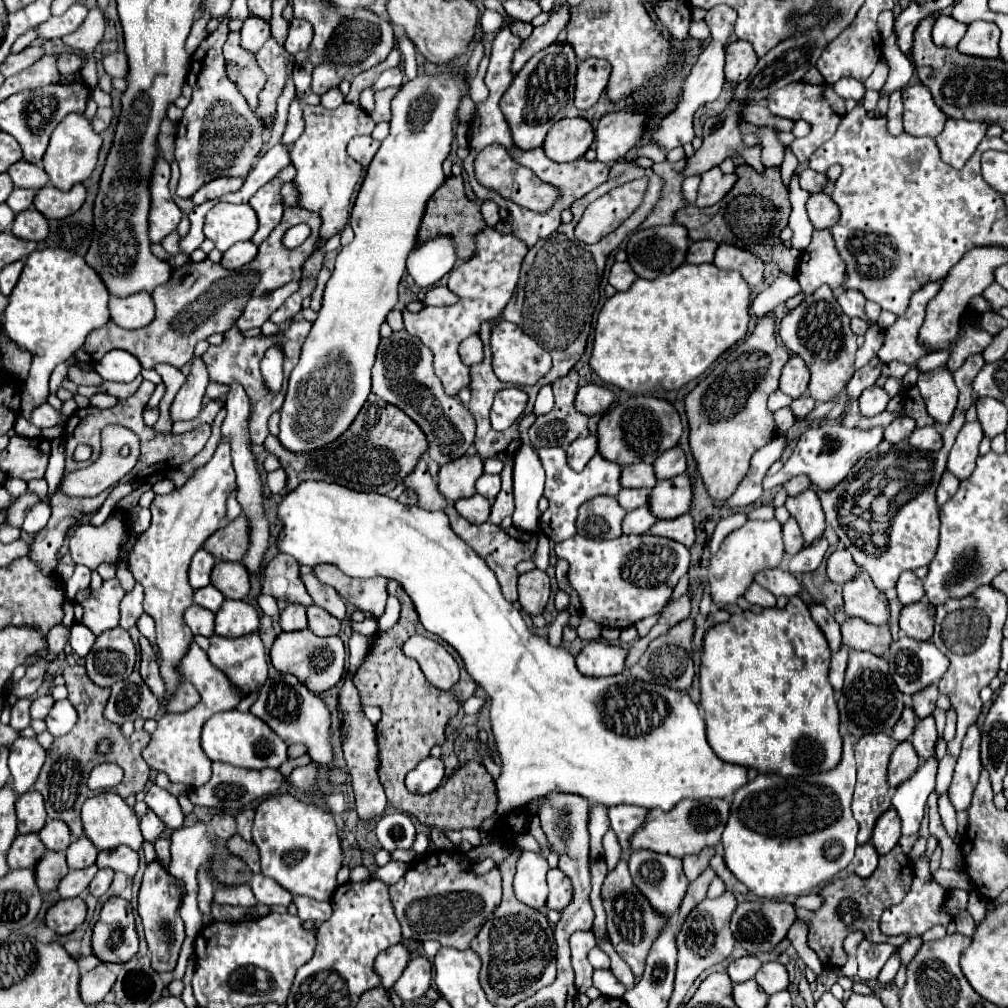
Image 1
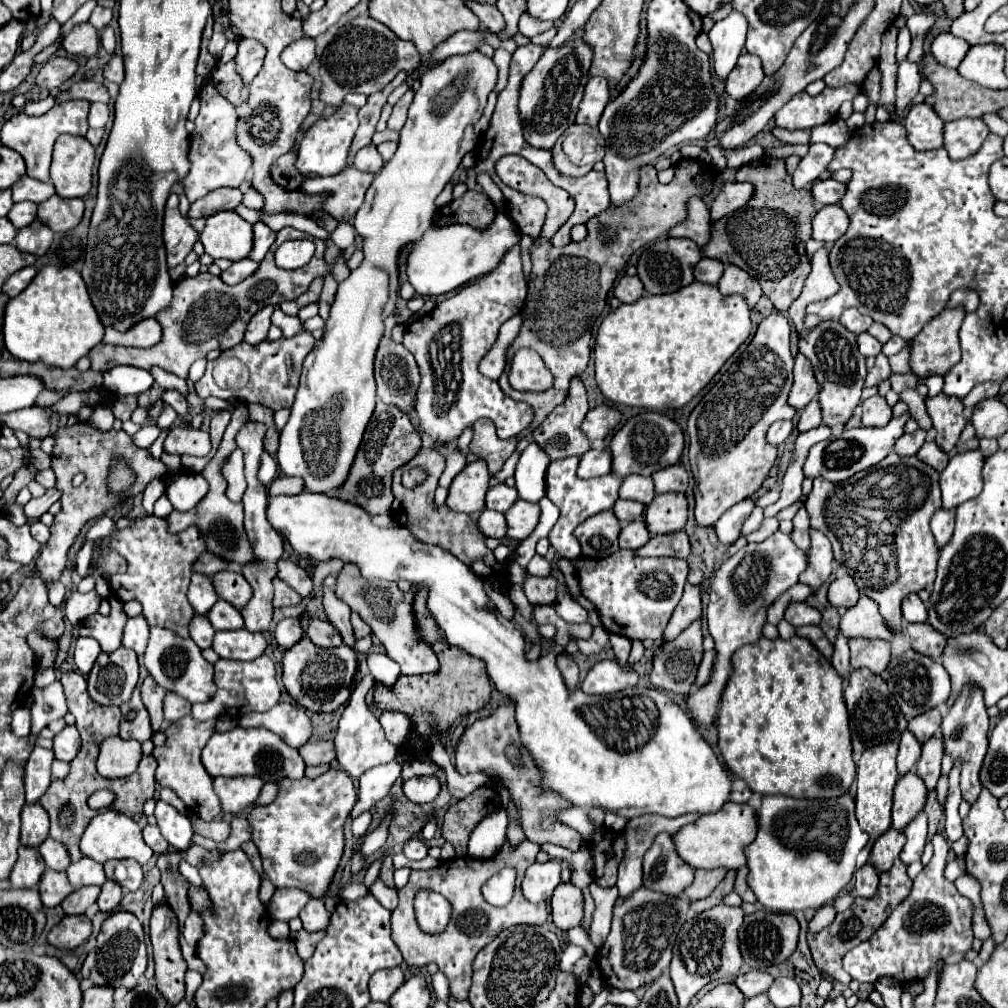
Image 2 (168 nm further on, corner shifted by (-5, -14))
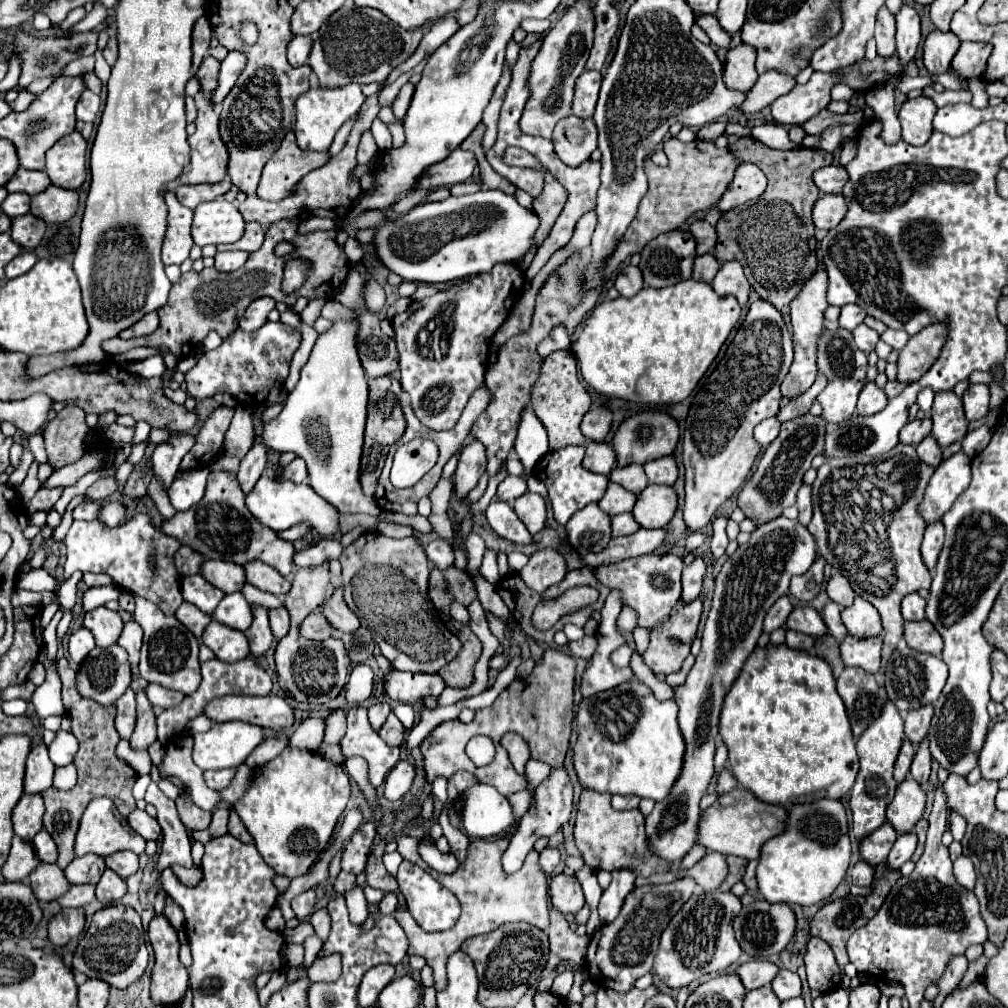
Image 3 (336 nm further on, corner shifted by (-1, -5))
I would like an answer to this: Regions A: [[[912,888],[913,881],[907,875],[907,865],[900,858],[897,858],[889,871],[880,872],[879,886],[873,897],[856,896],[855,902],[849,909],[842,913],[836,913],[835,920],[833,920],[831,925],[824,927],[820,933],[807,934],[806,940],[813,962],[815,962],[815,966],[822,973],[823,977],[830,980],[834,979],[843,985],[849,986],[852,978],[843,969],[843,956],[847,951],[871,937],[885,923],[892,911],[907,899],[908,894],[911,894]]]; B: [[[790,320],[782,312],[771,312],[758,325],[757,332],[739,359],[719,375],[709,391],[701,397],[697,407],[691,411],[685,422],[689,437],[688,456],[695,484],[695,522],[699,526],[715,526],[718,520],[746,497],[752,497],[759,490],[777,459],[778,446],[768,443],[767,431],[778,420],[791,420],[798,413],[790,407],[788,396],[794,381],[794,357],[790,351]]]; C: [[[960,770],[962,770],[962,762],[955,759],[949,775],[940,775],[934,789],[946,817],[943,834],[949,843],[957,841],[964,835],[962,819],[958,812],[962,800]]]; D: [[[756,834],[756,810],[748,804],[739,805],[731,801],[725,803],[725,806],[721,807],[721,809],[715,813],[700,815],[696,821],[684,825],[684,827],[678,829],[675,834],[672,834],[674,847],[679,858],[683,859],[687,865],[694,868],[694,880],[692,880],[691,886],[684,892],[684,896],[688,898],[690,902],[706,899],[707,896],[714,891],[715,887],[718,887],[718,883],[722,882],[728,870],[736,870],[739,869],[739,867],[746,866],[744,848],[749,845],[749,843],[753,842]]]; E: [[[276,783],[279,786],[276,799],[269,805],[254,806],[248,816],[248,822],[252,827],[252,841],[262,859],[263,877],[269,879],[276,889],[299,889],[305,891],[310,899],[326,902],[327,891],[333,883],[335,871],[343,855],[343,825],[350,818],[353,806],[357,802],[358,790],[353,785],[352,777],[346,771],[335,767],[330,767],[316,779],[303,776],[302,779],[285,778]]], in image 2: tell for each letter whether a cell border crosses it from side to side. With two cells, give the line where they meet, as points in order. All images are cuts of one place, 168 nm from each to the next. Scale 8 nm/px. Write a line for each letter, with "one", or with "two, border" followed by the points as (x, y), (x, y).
A: one
B: one
C: two, border (948, 775), (948, 790), (945, 795), (943, 810)
D: two, border (694, 870), (697, 868), (709, 869), (719, 866), (723, 866), (727, 870)
E: one

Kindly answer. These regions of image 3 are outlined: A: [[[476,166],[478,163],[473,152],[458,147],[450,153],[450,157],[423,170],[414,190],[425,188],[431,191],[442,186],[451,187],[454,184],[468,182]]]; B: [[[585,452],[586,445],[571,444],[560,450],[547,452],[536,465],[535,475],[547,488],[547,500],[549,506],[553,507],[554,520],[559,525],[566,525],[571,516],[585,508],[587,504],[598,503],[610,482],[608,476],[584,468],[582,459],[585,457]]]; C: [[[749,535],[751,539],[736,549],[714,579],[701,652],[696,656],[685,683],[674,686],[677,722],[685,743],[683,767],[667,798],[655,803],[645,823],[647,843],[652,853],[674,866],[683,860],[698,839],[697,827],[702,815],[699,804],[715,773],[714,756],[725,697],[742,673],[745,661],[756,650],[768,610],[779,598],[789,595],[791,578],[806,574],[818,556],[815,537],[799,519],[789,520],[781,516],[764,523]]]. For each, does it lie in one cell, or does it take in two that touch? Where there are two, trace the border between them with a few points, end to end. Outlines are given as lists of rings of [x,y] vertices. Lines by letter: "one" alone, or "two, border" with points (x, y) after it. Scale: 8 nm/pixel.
A: one
B: one
C: one

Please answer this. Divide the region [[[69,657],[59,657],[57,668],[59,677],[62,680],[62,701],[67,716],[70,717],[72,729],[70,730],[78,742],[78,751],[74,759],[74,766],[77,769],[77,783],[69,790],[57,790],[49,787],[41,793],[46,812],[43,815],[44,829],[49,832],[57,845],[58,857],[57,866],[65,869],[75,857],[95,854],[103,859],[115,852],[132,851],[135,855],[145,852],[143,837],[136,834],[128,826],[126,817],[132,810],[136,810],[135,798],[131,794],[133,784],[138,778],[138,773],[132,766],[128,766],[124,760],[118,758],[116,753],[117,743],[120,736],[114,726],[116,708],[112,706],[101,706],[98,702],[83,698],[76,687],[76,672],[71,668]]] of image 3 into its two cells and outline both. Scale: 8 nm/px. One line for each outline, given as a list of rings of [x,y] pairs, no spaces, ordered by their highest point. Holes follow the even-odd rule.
[[[59,657],[57,668],[62,680],[62,701],[67,716],[70,717],[72,729],[70,730],[78,742],[78,751],[74,759],[77,769],[77,783],[69,790],[57,790],[49,787],[41,793],[46,812],[43,815],[44,829],[49,832],[57,845],[57,866],[65,869],[75,859],[74,842],[79,829],[81,815],[93,798],[106,797],[114,802],[121,816],[127,817],[132,810],[136,810],[135,798],[131,794],[133,784],[138,773],[124,760],[118,758],[116,753],[120,736],[114,726],[116,708],[101,706],[98,702],[83,698],[76,687],[76,672],[71,668],[69,657]]]
[[[98,797],[89,802],[89,805],[81,815],[79,829],[74,842],[74,854],[75,857],[95,854],[96,856],[102,856],[103,859],[120,851],[132,851],[135,855],[139,855],[145,852],[145,842],[146,840],[143,837],[136,834],[128,826],[126,817],[121,816],[121,813],[119,813],[110,798]]]

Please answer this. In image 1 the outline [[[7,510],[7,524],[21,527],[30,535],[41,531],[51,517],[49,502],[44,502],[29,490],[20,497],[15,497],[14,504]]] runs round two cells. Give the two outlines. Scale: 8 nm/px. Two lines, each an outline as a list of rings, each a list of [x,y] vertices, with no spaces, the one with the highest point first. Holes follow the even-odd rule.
[[[26,490],[23,495],[20,497],[15,497],[14,504],[10,505],[10,508],[7,508],[7,524],[21,527],[25,517],[33,506],[36,503],[39,503],[41,498],[33,493],[32,491]]]
[[[41,500],[39,503],[31,506],[30,511],[25,517],[25,521],[23,521],[23,525],[21,525],[21,529],[30,535],[34,535],[45,527],[50,517],[51,510],[49,502]]]

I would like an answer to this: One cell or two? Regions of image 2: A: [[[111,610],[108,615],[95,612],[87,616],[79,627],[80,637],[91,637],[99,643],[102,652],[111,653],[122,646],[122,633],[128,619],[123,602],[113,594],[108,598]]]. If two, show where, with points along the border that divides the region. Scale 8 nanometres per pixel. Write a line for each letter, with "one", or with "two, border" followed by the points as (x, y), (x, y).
A: one

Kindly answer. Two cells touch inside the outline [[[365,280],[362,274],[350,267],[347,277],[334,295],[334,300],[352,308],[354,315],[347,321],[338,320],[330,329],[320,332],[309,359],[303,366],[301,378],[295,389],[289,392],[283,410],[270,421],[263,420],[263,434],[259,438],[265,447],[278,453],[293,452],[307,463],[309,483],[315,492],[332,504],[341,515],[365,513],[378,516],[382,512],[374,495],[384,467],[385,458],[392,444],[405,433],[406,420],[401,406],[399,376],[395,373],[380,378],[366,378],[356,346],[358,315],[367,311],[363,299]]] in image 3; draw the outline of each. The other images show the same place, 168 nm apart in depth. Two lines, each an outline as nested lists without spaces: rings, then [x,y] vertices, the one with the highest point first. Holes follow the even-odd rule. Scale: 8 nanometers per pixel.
[[[350,267],[347,277],[333,298],[344,306],[352,308],[354,315],[347,321],[338,320],[331,325],[330,329],[320,332],[320,336],[310,352],[309,359],[300,370],[299,382],[297,382],[295,389],[288,393],[280,414],[270,421],[263,420],[263,434],[259,439],[265,447],[268,446],[278,453],[293,452],[305,460],[311,488],[314,488],[321,498],[332,504],[341,515],[365,513],[378,516],[382,510],[376,499],[365,496],[362,486],[360,486],[360,463],[368,409],[368,378],[366,378],[365,369],[359,359],[356,337],[358,315],[367,311],[365,299],[363,299],[364,284],[363,275]]]
[[[395,373],[386,374],[386,376],[380,378],[368,379],[366,430],[364,432],[364,446],[360,463],[360,486],[362,486],[365,496],[368,497],[373,498],[375,495],[389,449],[405,433],[406,420],[401,408],[401,390],[399,376]]]

